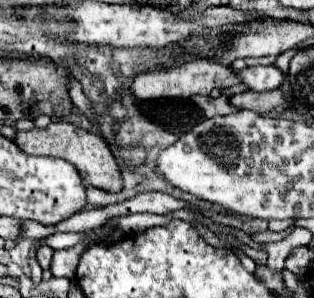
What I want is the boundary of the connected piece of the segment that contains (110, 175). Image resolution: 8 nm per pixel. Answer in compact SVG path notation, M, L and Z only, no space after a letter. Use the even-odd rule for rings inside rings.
M51 122L47 128L33 128L29 132L19 132L17 134L17 146L27 152L27 154L35 154L35 156L57 156L57 158L65 158L71 164L77 166L83 184L85 186L95 186L107 192L121 192L123 188L123 180L121 180L121 170L119 164L113 156L113 152L109 150L109 144L105 142L105 138L101 138L95 132L87 132L83 128L77 128L69 122Z

